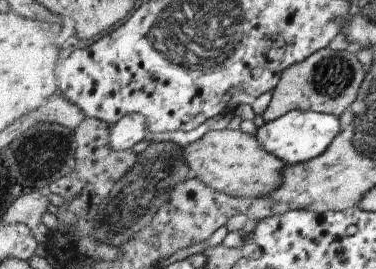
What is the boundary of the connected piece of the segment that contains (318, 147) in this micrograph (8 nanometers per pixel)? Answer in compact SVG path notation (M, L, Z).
M296 110L281 119L265 123L258 129L256 137L268 153L274 153L288 166L303 164L324 155L342 132L342 118L318 111Z

